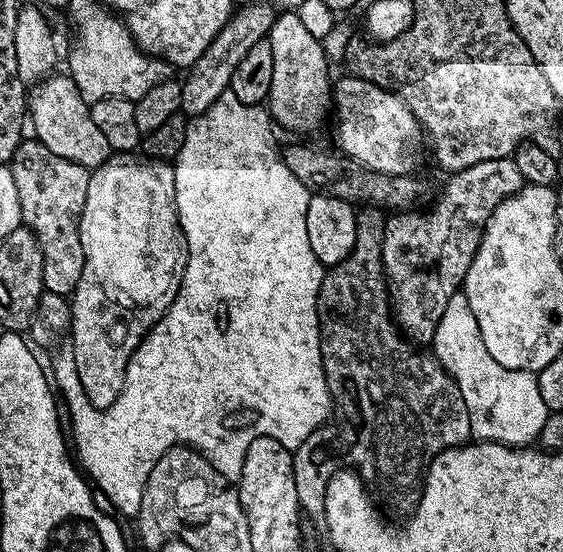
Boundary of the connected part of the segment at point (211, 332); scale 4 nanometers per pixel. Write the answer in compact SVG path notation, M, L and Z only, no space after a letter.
M234 99L215 101L202 114L190 118L185 143L181 147L178 157L173 161L175 210L179 216L179 226L187 240L187 266L183 272L183 282L180 283L171 306L164 311L162 317L152 325L147 336L135 348L135 353L127 364L123 389L117 395L114 403L107 409L93 407L77 379L77 367L70 351L63 351L55 357L53 381L61 394L66 416L67 413L71 416L71 425L75 428L75 447L73 443L73 449L74 452L75 449L79 452L78 464L85 470L86 476L93 482L94 488L100 494L103 492L111 500L112 507L110 506L110 508L116 514L124 513L125 516L131 518L138 514L141 507L141 495L145 491L145 483L149 479L149 471L153 471L157 459L161 459L161 455L165 455L165 451L169 451L175 445L190 445L223 478L235 483L238 482L241 475L243 460L247 454L249 443L253 443L253 439L272 437L285 448L294 451L299 448L301 443L305 443L305 439L309 439L309 435L320 432L324 428L325 422L332 416L331 392L325 379L321 343L319 342L319 292L325 267L319 262L317 255L313 255L313 247L309 247L309 235L305 231L305 211L309 207L309 199L313 194L293 176L293 171L289 171L289 167L285 167L280 146L278 144L275 146L274 132L276 133L276 130L273 128L270 112L263 105L242 105L241 102Z

